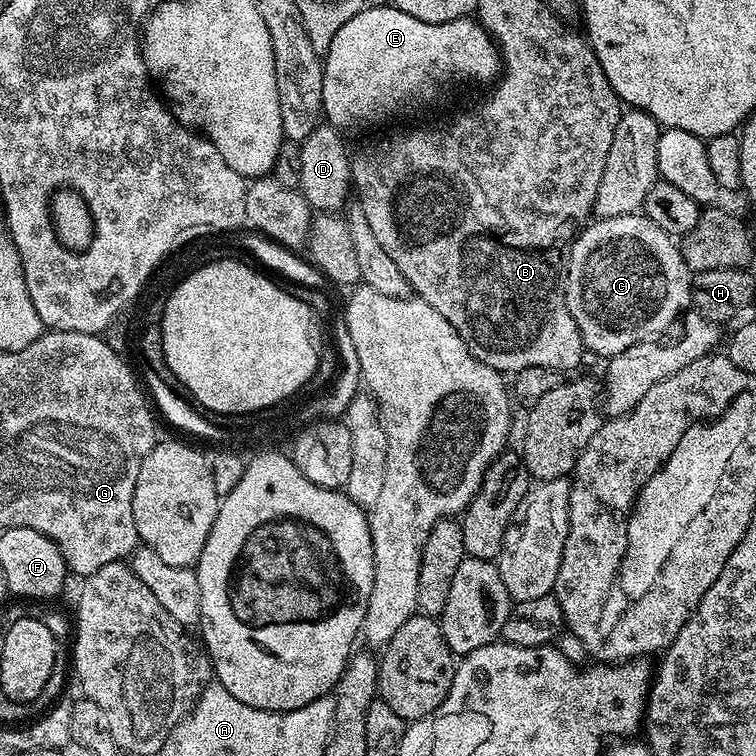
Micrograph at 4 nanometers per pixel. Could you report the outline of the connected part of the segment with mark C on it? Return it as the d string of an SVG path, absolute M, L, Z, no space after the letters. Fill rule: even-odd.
M633 214L605 220L596 218L570 245L566 256L564 300L568 303L568 313L582 334L585 349L589 353L597 352L603 358L611 358L634 346L634 342L667 333L692 303L692 278L693 273L688 271L677 241L658 230L658 226L654 226L654 222L647 220L644 215Z

